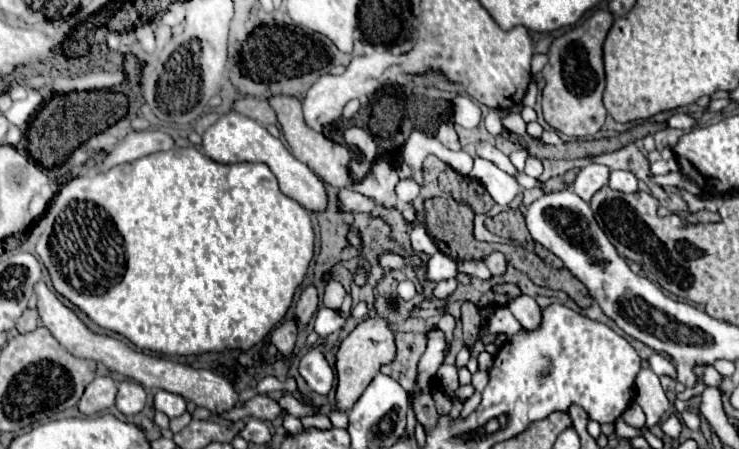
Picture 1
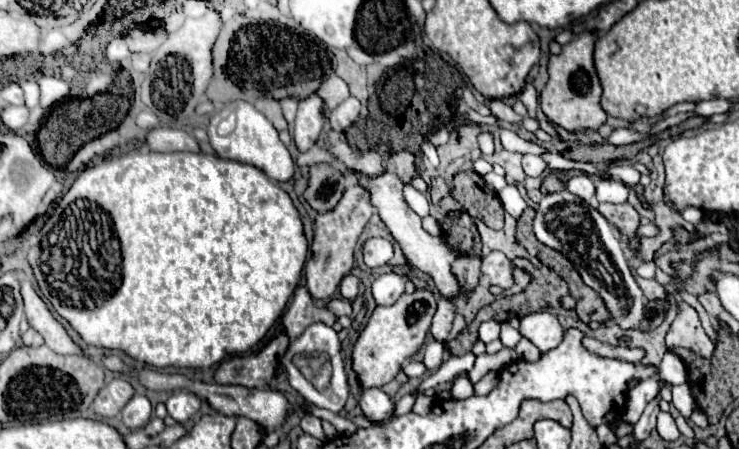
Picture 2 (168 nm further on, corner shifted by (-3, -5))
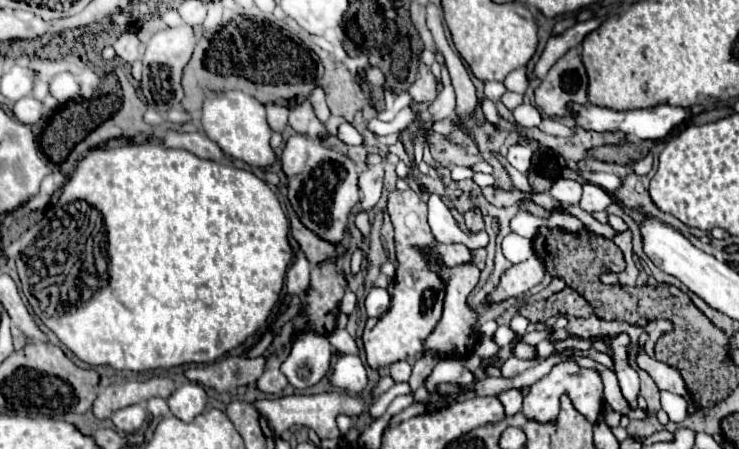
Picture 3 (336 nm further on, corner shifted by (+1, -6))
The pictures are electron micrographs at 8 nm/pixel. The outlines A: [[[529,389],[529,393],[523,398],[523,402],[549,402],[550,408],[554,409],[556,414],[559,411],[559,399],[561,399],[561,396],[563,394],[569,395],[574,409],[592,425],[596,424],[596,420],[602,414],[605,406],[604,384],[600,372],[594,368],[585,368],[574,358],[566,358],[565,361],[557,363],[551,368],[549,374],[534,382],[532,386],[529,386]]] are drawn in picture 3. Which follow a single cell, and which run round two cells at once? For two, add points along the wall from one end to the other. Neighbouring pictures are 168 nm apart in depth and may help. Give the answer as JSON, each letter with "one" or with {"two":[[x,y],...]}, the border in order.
{"A":"one"}

